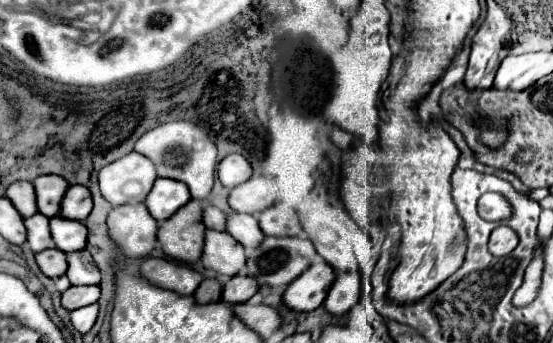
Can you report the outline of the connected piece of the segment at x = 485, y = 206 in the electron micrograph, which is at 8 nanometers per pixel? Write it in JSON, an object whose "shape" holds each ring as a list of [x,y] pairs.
{"shape":[[[488,192],[478,200],[478,212],[480,212],[482,218],[496,222],[496,220],[502,220],[502,218],[508,218],[510,204],[500,194]]]}

